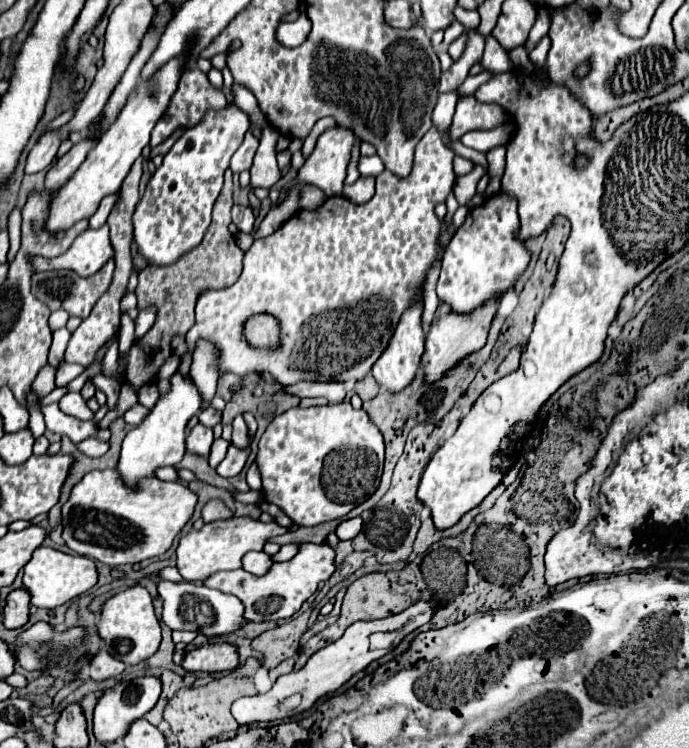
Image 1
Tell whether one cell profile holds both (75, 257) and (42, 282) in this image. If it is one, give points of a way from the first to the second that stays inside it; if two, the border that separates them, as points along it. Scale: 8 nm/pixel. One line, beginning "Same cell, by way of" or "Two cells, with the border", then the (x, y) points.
Two cells, with the border (34, 272), (66, 269), (73, 270), (81, 277), (88, 277), (93, 276), (101, 267), (104, 267), (113, 259)

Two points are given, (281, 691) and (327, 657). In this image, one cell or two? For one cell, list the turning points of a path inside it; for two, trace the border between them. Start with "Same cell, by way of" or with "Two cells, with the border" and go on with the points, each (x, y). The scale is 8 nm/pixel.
Same cell, by way of (300, 680)

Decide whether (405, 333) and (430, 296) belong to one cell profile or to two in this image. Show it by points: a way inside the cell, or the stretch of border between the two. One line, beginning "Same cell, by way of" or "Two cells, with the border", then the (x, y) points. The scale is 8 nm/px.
Two cells, with the border (421, 301), (423, 304), (422, 328), (426, 336)

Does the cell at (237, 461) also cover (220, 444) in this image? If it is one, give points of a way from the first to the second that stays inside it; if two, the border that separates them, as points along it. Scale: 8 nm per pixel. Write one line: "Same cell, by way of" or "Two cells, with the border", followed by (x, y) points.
Two cells, with the border (216, 468), (219, 466), (219, 463), (221, 463), (221, 461), (225, 459), (227, 451), (229, 450), (229, 447), (232, 444)

